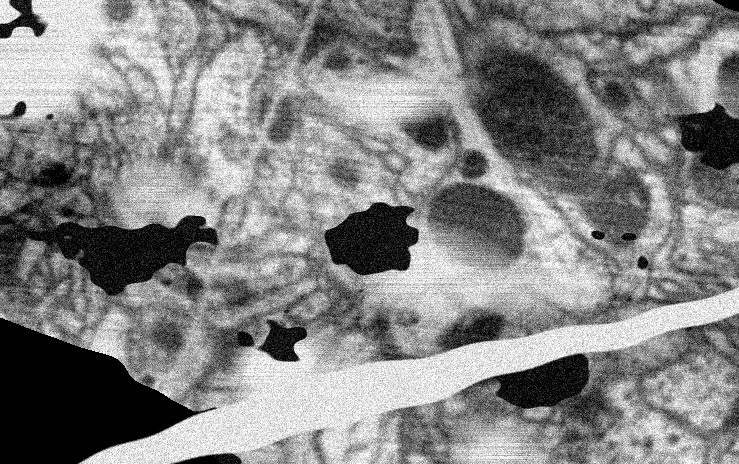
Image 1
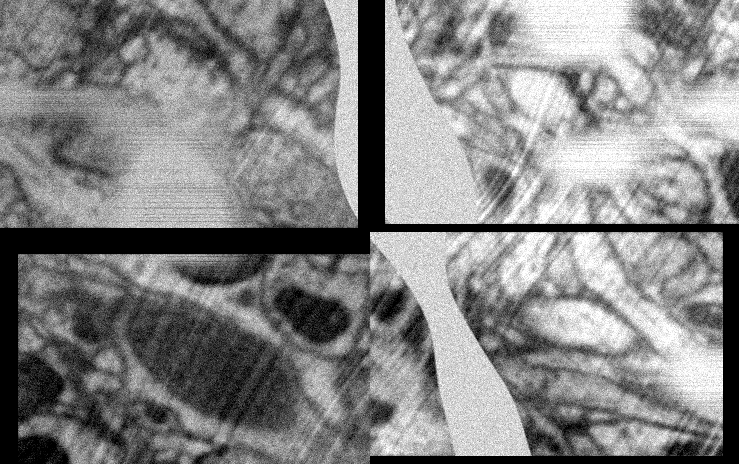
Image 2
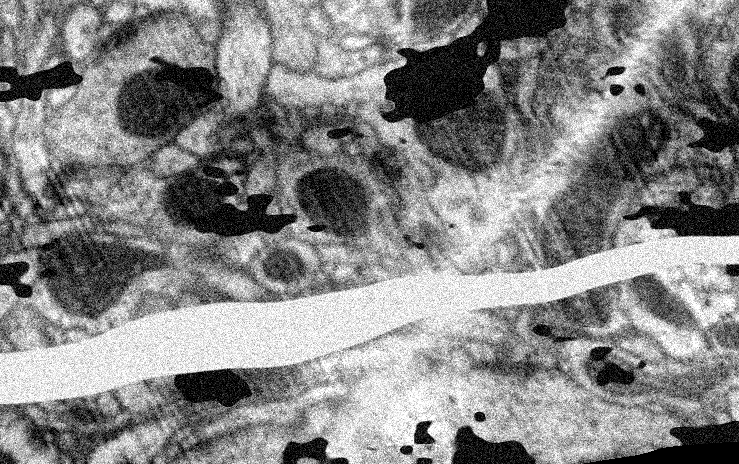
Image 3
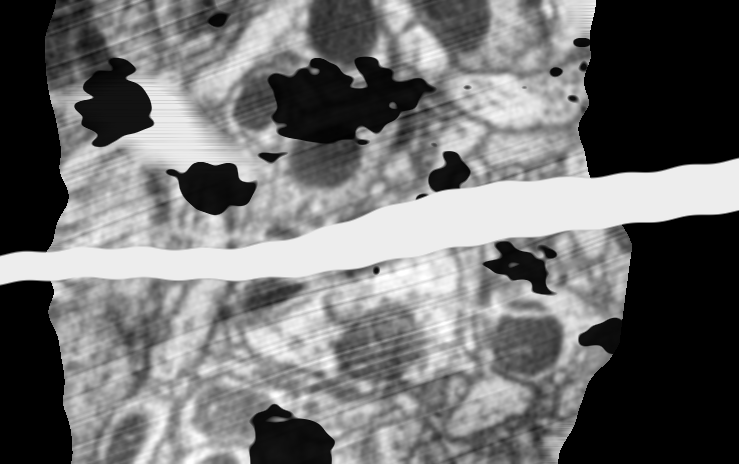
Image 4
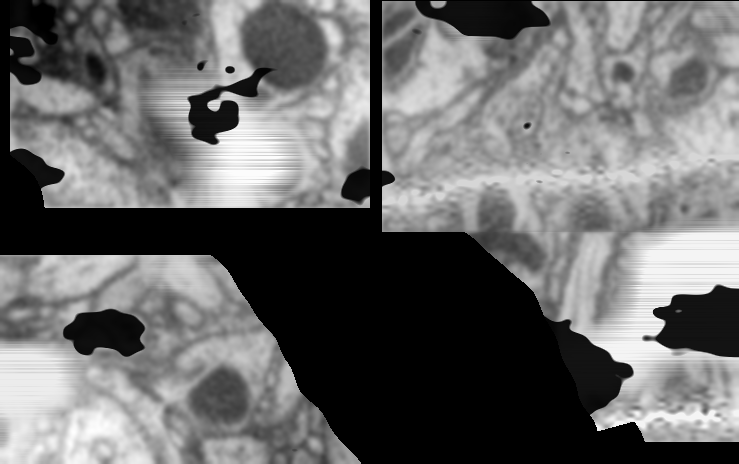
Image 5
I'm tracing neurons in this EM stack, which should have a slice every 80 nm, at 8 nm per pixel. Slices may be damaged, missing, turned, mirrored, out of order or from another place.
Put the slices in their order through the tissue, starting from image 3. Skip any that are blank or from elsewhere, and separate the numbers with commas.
3, 4, 5, 1, 2

